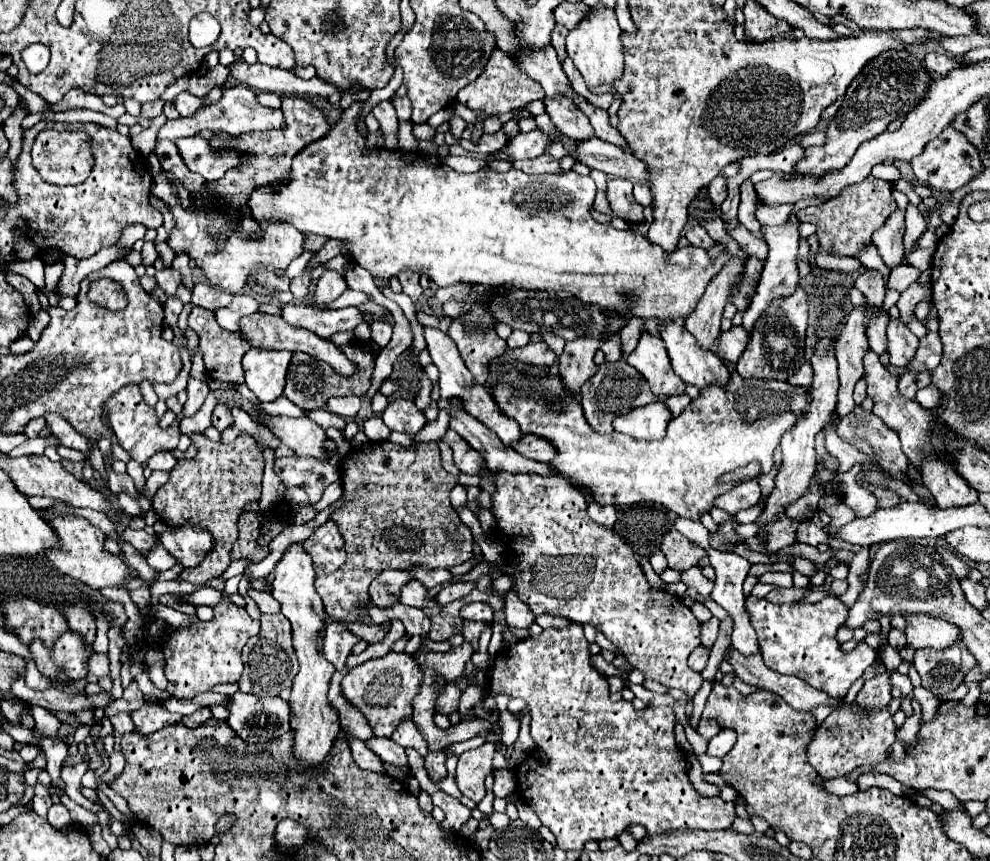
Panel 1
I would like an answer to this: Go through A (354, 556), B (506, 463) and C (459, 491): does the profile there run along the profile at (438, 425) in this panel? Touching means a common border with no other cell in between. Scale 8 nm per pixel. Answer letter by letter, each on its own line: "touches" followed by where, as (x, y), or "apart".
A: touches (423, 442)
B: touches (449, 413)
C: apart

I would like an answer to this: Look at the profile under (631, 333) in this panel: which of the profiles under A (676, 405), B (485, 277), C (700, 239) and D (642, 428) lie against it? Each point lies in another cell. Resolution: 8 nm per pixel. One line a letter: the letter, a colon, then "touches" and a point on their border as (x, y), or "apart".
A: apart
B: touches (635, 316)
C: apart
D: apart

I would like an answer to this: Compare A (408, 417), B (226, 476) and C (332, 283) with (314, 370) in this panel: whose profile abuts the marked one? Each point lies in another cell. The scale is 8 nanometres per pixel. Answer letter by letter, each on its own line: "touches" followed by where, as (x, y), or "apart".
A: apart
B: apart
C: apart

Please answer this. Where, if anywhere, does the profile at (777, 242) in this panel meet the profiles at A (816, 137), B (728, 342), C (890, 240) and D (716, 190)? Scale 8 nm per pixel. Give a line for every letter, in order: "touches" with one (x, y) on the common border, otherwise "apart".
A: apart
B: touches (745, 332)
C: apart
D: apart

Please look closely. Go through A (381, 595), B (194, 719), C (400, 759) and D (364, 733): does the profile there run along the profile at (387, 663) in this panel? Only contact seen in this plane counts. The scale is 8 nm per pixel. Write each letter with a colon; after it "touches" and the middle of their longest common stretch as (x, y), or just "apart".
A: apart
B: apart
C: touches (383, 736)
D: touches (360, 710)

